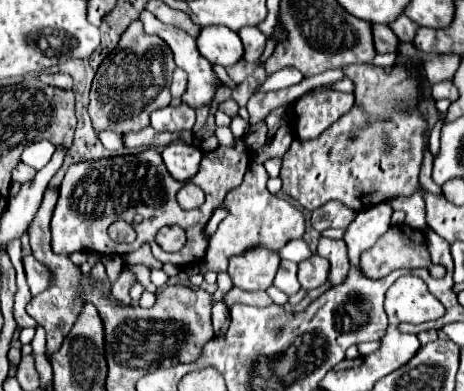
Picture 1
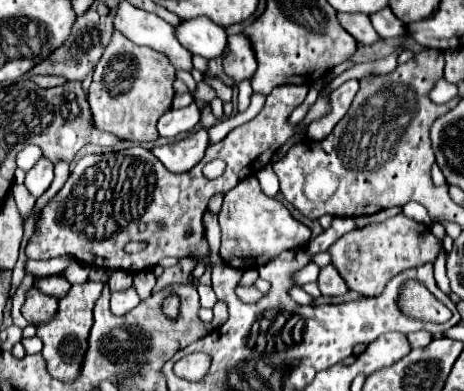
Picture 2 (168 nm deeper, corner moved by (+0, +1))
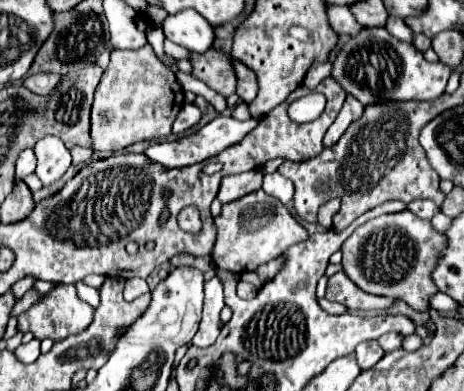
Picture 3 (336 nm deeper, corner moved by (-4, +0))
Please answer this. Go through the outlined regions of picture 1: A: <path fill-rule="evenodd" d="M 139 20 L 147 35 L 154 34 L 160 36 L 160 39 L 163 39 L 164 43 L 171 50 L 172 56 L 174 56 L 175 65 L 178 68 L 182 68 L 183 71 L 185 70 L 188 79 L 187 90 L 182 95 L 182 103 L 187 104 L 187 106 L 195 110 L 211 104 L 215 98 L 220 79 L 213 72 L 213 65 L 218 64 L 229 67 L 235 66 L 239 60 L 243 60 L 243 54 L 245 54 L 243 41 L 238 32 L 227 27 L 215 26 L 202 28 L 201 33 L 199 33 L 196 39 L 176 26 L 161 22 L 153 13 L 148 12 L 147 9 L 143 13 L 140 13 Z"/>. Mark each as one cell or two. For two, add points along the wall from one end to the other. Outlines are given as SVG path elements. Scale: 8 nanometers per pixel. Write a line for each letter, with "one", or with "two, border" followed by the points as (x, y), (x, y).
A: two, border (196, 39), (195, 46), (198, 51), (213, 64)

